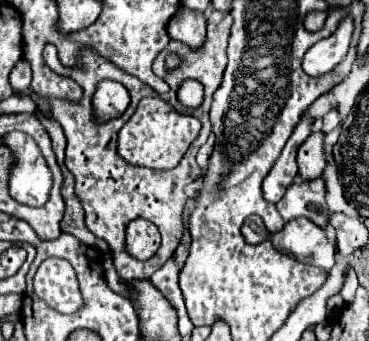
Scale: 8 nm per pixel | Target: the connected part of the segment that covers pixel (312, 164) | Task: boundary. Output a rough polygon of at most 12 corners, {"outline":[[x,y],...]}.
{"outline":[[315,129],[297,151],[303,180],[327,167],[325,133]]}

